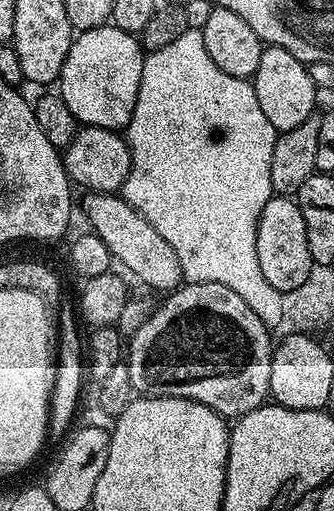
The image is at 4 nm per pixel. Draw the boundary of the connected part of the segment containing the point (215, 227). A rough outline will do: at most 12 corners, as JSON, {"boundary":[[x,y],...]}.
{"boundary":[[202,30],[144,58],[123,200],[268,329],[275,127]]}

